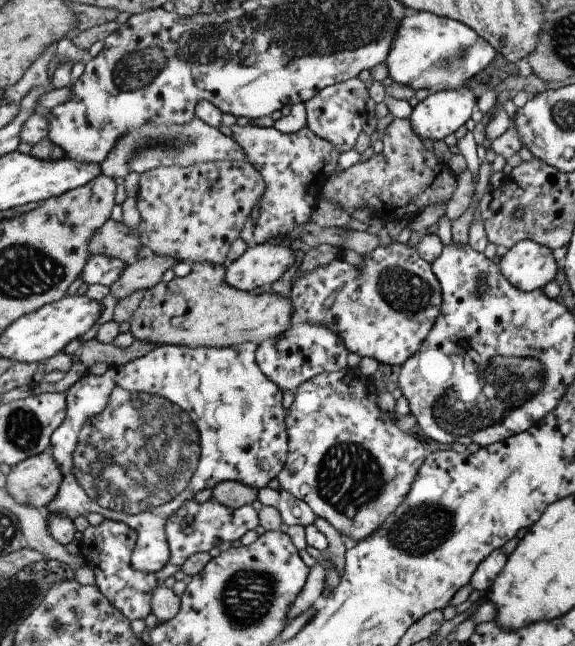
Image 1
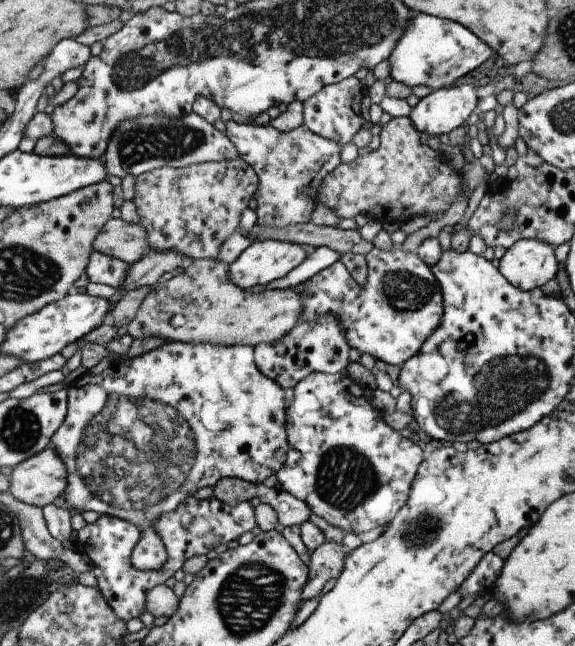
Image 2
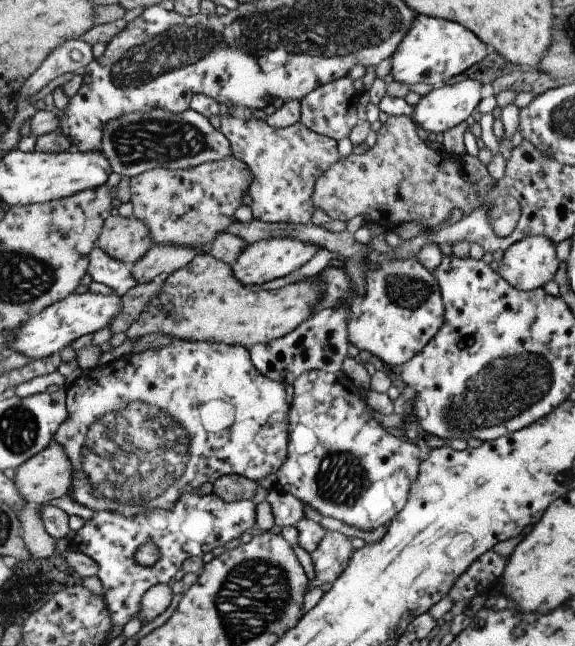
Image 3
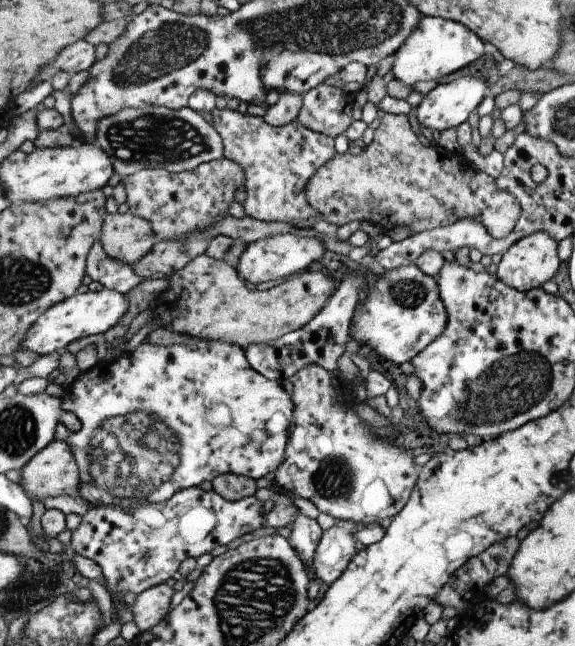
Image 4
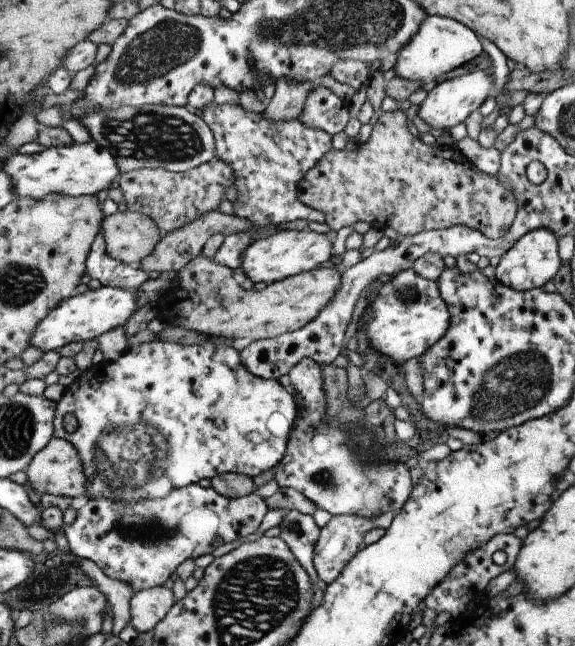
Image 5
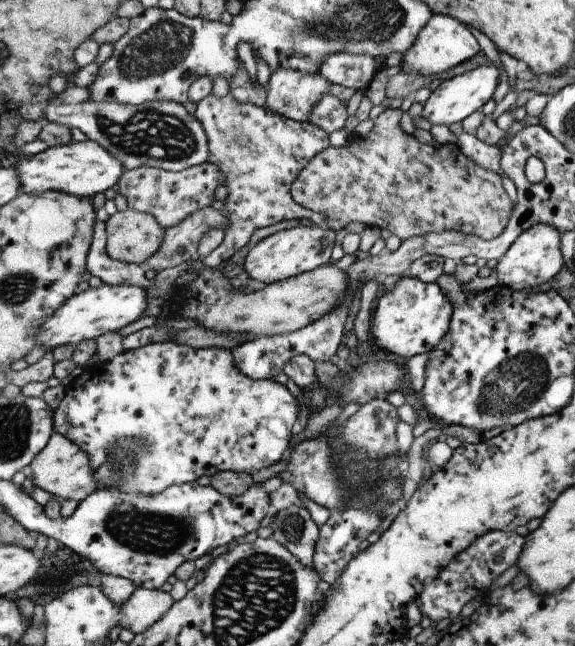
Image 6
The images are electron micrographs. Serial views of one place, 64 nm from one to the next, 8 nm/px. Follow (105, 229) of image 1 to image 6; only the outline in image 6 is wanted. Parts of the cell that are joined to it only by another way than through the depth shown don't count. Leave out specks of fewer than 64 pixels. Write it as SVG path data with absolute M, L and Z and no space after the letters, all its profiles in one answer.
M127 209L104 217L106 250L108 256L116 262L142 264L163 242L165 228L151 214Z

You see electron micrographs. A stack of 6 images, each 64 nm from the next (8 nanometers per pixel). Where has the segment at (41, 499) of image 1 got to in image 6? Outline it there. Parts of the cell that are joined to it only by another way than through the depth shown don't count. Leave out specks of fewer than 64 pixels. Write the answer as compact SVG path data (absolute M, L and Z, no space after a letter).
M53 432L48 444L35 456L29 464L27 472L32 476L33 484L49 492L53 496L83 501L98 489L98 479L90 468L90 458L76 444L61 434Z

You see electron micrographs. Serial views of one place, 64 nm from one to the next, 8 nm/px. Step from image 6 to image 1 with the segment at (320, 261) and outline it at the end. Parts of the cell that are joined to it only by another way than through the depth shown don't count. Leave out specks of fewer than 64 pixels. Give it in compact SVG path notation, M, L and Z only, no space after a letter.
M266 241L248 248L226 267L225 282L240 291L250 291L277 282L295 263L289 243Z

